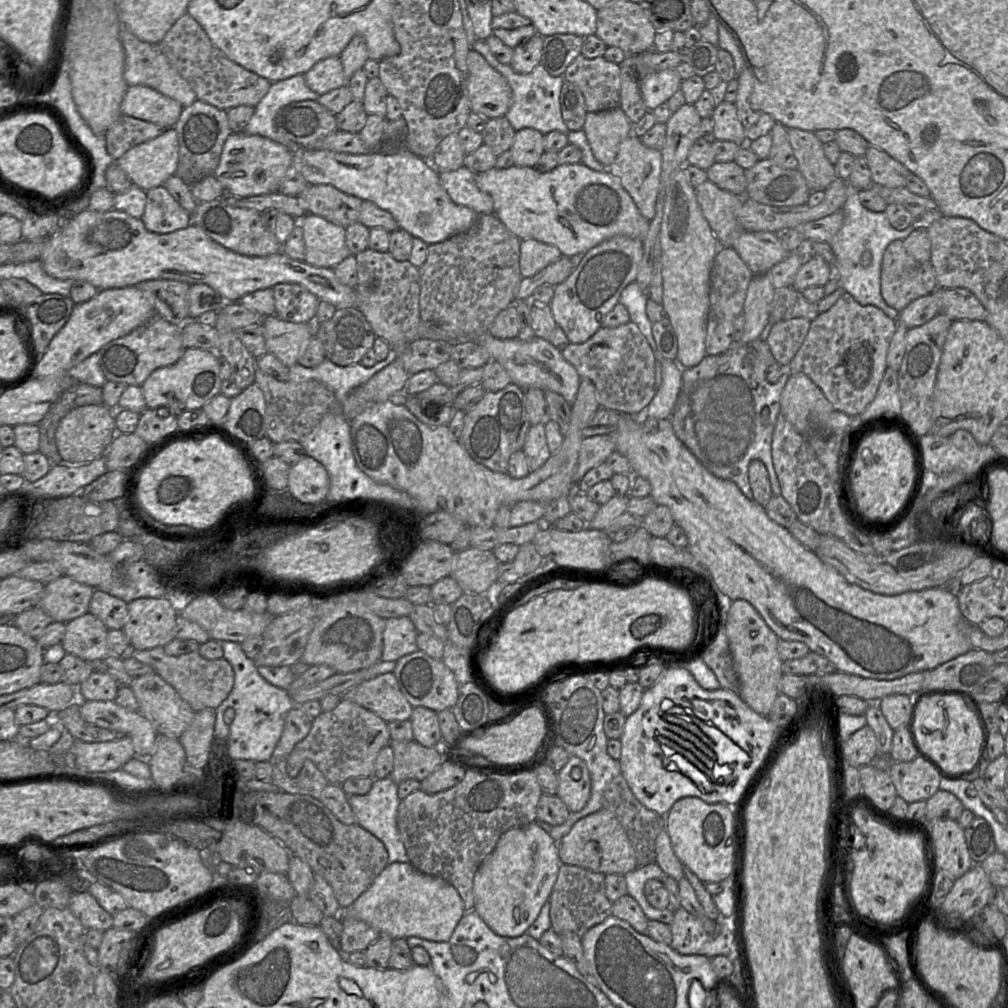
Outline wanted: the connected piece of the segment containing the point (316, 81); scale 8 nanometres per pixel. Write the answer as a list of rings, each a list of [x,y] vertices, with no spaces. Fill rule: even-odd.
[[[339,56],[318,61],[303,76],[309,89],[320,96],[346,84],[343,65]]]

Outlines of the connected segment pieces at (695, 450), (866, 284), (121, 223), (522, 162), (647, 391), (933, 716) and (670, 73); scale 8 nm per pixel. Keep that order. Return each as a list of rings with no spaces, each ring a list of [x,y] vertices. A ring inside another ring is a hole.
[[[749,344],[733,346],[720,355],[706,355],[702,361],[682,372],[682,386],[671,417],[676,436],[686,445],[699,462],[714,476],[734,482],[743,495],[753,500],[748,477],[748,467],[752,460],[758,459],[765,465],[772,495],[781,496],[780,483],[772,460],[772,436],[776,420],[780,414],[781,393],[789,379],[784,373],[779,380],[771,384],[766,380],[766,370],[772,364],[760,361],[760,373],[751,370],[750,359],[747,358]]]
[[[851,191],[844,206],[844,222],[841,229],[829,242],[835,253],[834,276],[839,286],[849,293],[861,306],[872,305],[882,310],[889,318],[897,322],[899,312],[888,306],[881,295],[881,264],[885,249],[894,240],[904,240],[913,231],[913,226],[897,230],[890,224],[884,212],[873,212],[865,208],[858,196],[858,191]],[[864,251],[872,252],[872,262],[868,267],[861,265],[861,255]]]
[[[87,209],[61,224],[59,219],[59,228],[44,240],[44,250],[38,260],[43,270],[51,277],[61,280],[84,280],[99,290],[136,286],[143,281],[167,279],[190,285],[206,284],[212,287],[224,302],[236,302],[244,295],[257,290],[273,288],[279,283],[292,283],[305,287],[319,301],[330,303],[336,309],[356,307],[354,288],[340,283],[333,268],[316,267],[303,260],[294,260],[282,251],[262,257],[244,256],[218,244],[193,223],[187,228],[168,234],[152,233],[145,228],[141,219],[115,209],[107,212]]]
[[[524,128],[516,131],[514,142],[510,148],[514,165],[534,167],[545,152],[544,137],[535,129]]]
[[[632,321],[615,328],[601,327],[586,342],[569,343],[561,351],[580,377],[587,377],[594,383],[601,407],[636,415],[656,393],[656,359],[646,337]]]
[[[936,695],[922,698],[917,704],[910,729],[914,742],[948,776],[969,775],[979,764],[979,777],[984,778],[983,772],[991,760],[987,751],[982,753],[983,733],[979,720],[972,707],[961,697]]]
[[[662,70],[648,74],[640,84],[640,91],[648,111],[666,103],[681,88],[676,70]]]

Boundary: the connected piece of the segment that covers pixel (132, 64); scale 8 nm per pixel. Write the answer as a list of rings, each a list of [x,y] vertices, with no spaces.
[[[120,21],[120,41],[125,52],[124,80],[128,86],[143,85],[178,101],[183,107],[193,104],[198,98],[190,84],[179,74],[169,62],[157,44],[139,39]]]

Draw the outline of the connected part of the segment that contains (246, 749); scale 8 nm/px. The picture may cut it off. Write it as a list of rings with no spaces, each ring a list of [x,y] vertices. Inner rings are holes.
[[[218,641],[223,648],[223,658],[232,666],[234,685],[227,698],[215,708],[214,737],[227,740],[228,756],[231,761],[237,759],[256,762],[269,761],[284,730],[287,713],[295,707],[287,691],[296,677],[290,666],[259,666],[248,658],[241,643]],[[227,708],[235,710],[235,718],[230,725],[224,722]]]

